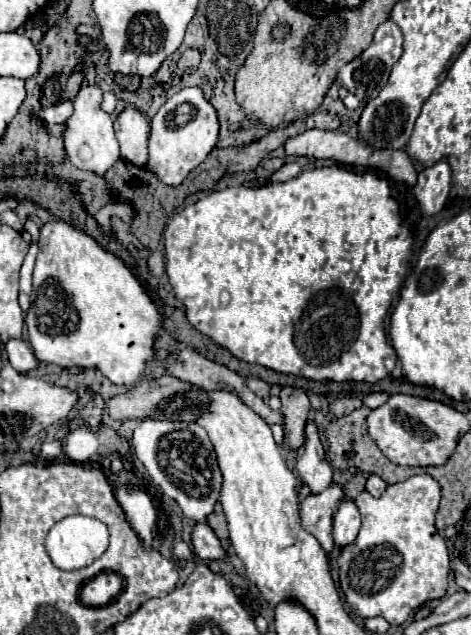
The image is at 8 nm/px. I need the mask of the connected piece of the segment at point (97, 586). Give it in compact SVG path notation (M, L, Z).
M106 572L106 574L98 574L96 578L84 584L80 592L80 600L88 606L106 606L112 598L118 596L120 590L122 590L122 580L118 578L118 574Z

